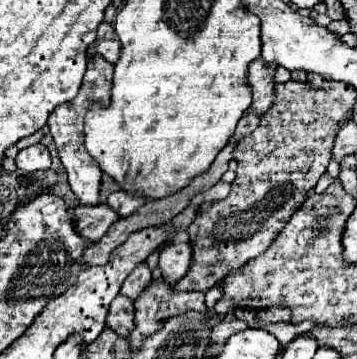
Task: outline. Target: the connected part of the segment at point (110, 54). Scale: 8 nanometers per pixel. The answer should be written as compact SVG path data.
M95 41L89 49L87 49L89 57L101 55L105 57L109 63L117 63L119 61L119 41Z

